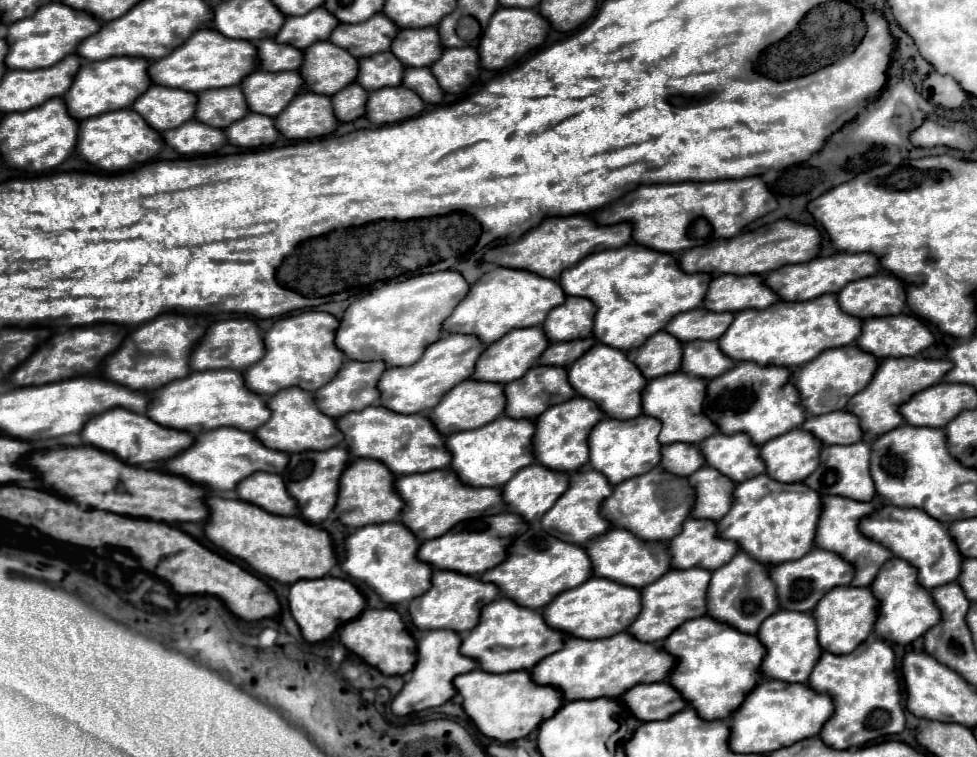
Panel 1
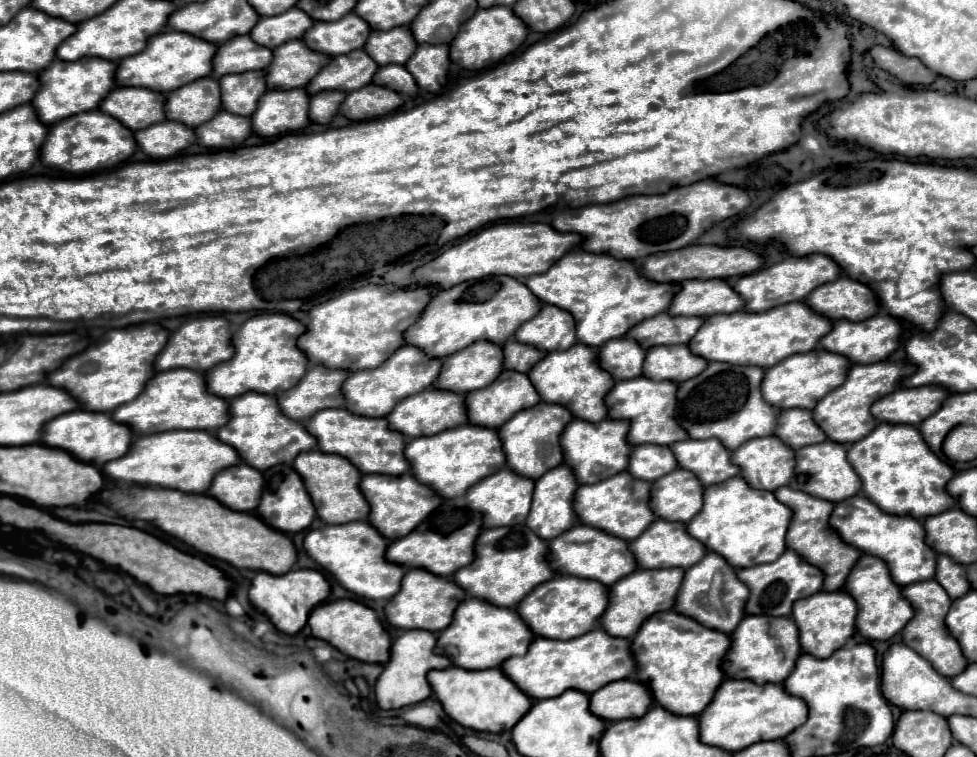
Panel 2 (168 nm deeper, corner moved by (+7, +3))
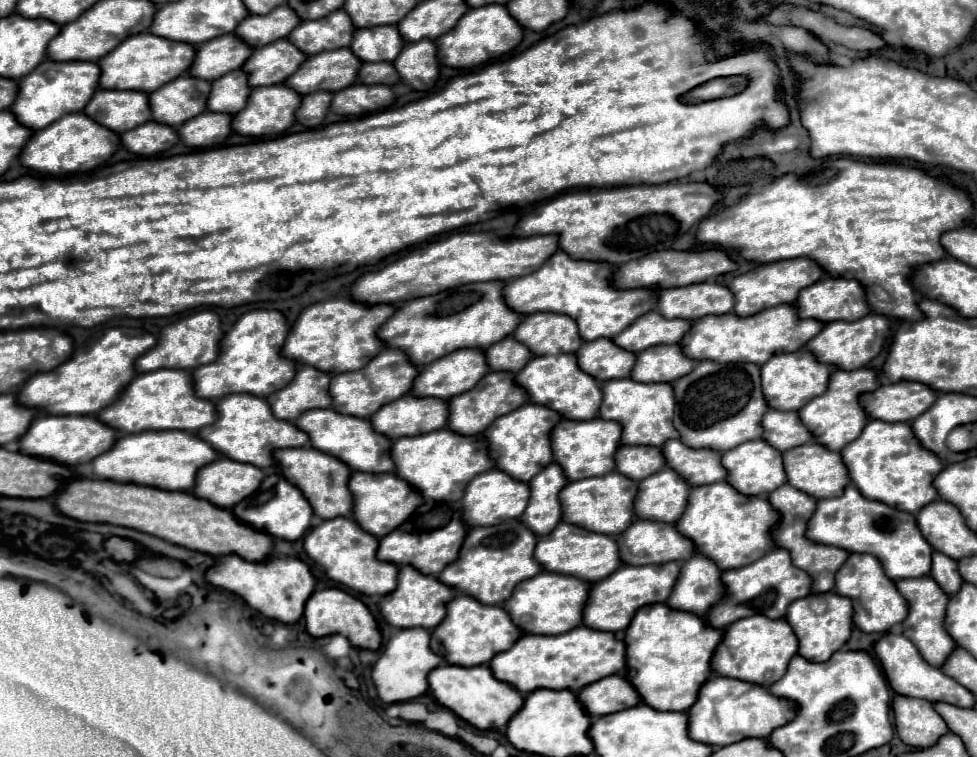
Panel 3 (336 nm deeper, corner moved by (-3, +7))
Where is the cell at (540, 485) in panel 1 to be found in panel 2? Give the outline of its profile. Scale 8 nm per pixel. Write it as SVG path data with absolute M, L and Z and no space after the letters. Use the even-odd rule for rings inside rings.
M500 469L476 485L472 485L466 493L468 507L482 513L482 527L502 527L502 525L520 525L526 521L526 513L530 511L530 493L534 491L534 481L526 481L526 477L518 477L510 473L510 469Z

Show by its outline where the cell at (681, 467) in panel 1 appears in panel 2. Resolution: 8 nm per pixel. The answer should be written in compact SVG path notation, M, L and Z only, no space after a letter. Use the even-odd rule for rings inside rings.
M636 445L628 459L628 473L642 481L656 481L658 477L678 467L670 447L662 445Z

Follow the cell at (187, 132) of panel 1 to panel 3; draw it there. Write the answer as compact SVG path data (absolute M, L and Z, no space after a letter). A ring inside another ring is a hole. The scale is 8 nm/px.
M148 121L122 135L122 145L136 155L158 155L178 143L178 131L170 125Z

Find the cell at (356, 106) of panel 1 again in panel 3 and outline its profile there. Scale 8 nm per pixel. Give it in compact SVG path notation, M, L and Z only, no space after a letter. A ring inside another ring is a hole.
M320 91L320 93L310 93L308 97L302 97L300 109L296 111L296 119L298 123L314 129L320 127L328 109L332 103L332 93L328 91Z

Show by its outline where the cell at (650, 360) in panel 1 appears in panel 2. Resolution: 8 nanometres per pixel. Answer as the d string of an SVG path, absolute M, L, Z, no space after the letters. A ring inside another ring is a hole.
M622 337L618 341L608 341L598 349L598 365L608 371L616 381L640 377L646 349L642 349L634 339Z

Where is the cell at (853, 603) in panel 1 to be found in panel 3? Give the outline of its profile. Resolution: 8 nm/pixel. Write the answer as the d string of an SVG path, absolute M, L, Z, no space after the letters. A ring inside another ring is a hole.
M834 591L802 597L800 601L794 601L786 613L786 621L792 625L800 643L798 653L808 661L828 661L832 653L842 649L852 633L852 617L852 601Z

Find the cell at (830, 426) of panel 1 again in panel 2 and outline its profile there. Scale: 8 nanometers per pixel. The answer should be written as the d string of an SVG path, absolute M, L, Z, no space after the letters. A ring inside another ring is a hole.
M782 409L774 435L790 449L822 443L826 439L826 435L822 433L822 429L818 429L818 425L814 425L814 419L806 409Z

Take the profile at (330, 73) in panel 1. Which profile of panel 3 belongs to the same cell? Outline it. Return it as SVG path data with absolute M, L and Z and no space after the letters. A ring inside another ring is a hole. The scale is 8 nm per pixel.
M280 39L272 45L254 49L242 69L248 73L248 83L252 87L268 87L284 83L306 59L308 55L302 53L292 41Z

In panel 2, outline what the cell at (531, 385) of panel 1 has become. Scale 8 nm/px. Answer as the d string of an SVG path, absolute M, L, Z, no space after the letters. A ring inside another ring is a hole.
M502 371L496 381L492 381L488 387L484 389L476 389L466 393L464 405L466 405L466 417L470 425L478 425L478 427L486 427L486 429L498 429L500 425L504 425L514 413L534 407L540 401L540 395L536 393L534 385L530 383L526 373L518 373L518 371Z

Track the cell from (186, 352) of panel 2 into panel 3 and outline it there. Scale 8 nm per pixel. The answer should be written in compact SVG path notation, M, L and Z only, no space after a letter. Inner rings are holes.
M198 311L182 321L166 327L154 349L142 355L136 361L136 369L142 371L156 371L156 369L196 369L196 365L208 365L208 361L216 361L220 353L220 341L224 333L220 329L220 317L214 311Z

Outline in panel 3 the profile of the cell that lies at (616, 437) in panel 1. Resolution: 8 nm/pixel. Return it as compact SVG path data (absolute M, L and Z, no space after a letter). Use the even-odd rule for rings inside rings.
M596 417L590 421L562 419L552 431L554 461L564 469L564 475L570 481L578 481L586 477L600 477L616 469L614 455L620 447L620 439L622 439L622 425L616 421L604 421L602 417Z

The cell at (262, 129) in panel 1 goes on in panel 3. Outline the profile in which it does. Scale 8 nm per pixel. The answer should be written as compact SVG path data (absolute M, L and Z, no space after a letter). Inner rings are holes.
M204 111L200 117L180 125L178 133L180 139L190 147L216 147L230 137L232 115Z

